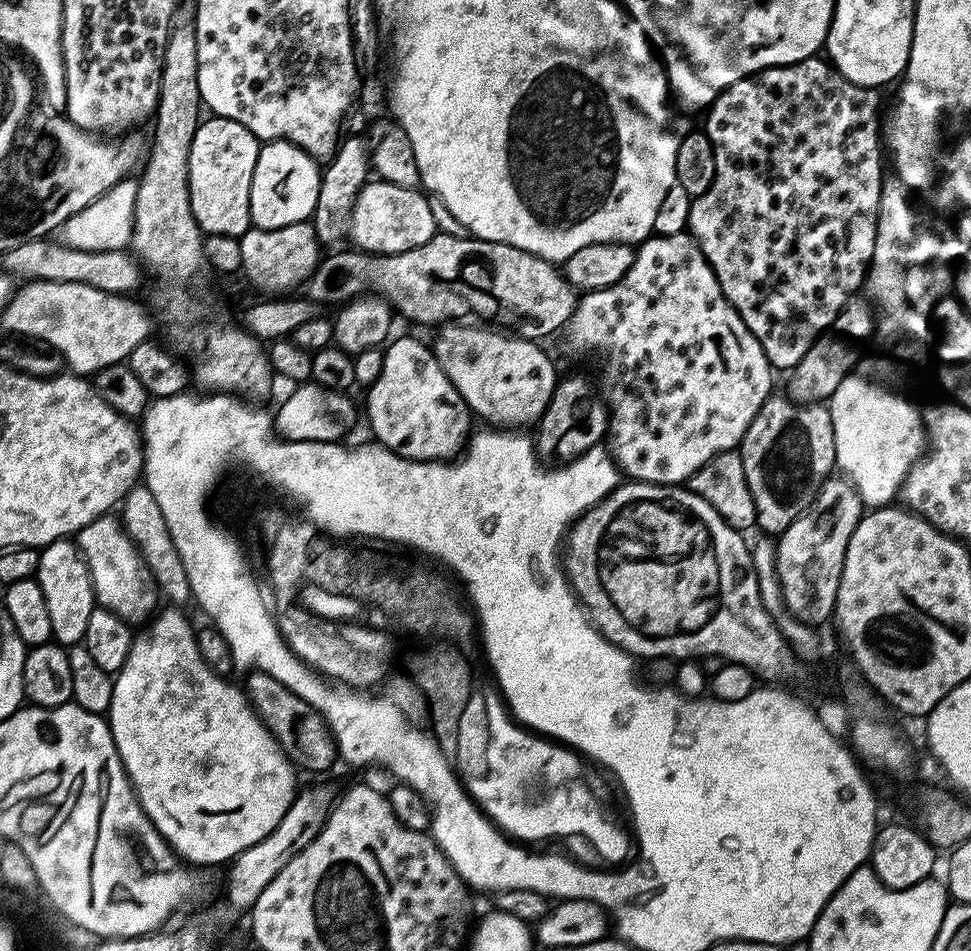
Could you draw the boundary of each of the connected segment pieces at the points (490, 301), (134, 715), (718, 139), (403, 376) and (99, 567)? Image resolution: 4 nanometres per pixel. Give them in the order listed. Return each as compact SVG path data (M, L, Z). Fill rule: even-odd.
M444 230L437 231L428 242L416 246L405 253L392 255L369 255L359 250L336 252L333 256L326 255L302 285L302 296L323 306L336 304L343 306L357 297L372 293L379 296L400 312L408 320L416 324L441 323L443 312L452 312L459 306L460 300L468 308L473 308L480 316L489 316L497 320L499 327L511 330L522 340L543 341L543 336L552 336L563 329L568 319L576 312L578 303L577 289L569 284L563 271L548 260L538 258L526 250L518 250L514 246L506 246L502 242L486 242L477 240L468 234L451 236Z
M168 606L165 612L157 611L151 623L135 633L130 650L126 654L126 662L120 667L119 672L115 673L112 681L112 704L108 707L106 719L108 727L112 730L120 761L124 764L124 771L132 781L136 799L150 818L150 822L160 831L160 837L168 843L168 847L174 850L181 861L189 865L221 864L224 866L235 860L236 855L242 850L262 842L282 822L283 815L290 810L292 800L298 793L298 785L296 786L298 772L292 761L288 759L288 755L276 744L276 739L272 737L268 727L256 715L252 703L248 701L245 689L235 688L231 684L233 682L231 679L220 676L210 670L210 666L206 666L196 645L194 627L192 628L191 622L180 612L183 611L174 606Z
M814 55L805 60L800 60L797 64L783 64L777 68L766 68L764 71L757 72L755 76L750 76L746 80L734 82L728 89L721 92L718 99L707 109L708 125L706 125L706 131L712 143L712 149L714 150L716 177L710 186L710 190L706 190L706 194L695 197L687 205L688 223L686 228L696 247L699 248L701 257L707 260L708 265L712 268L712 273L718 278L720 289L724 292L724 297L732 303L732 308L742 318L742 322L750 330L750 334L754 334L754 338L758 338L758 342L766 354L768 363L772 365L773 369L780 370L780 368L785 368L785 370L791 370L796 367L798 362L802 362L806 350L810 350L810 346L814 346L816 339L828 331L829 326L834 322L834 318L838 318L842 306L846 306L846 302L853 299L859 293L856 291L859 288L861 291L862 285L865 283L866 273L871 265L872 255L874 254L874 238L876 237L876 223L878 222L878 210L880 209L880 195L882 194L882 186L886 179L884 164L880 161L880 152L882 156L882 112L880 116L880 100L876 96L879 96L877 89L863 88L854 82L850 82L838 69L833 68L827 59L821 58L819 55Z
M412 336L394 340L383 349L381 373L367 389L368 424L376 435L373 437L406 460L448 462L459 457L470 438L470 413L464 399L438 366L427 343Z
M112 514L100 516L76 533L74 543L80 549L80 556L88 567L97 605L114 614L124 624L147 625L158 608L158 589L150 570L144 565L144 559L124 532L124 526L119 519Z

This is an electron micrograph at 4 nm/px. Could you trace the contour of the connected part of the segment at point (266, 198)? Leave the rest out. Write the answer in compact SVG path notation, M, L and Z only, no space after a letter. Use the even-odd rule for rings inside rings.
M288 140L265 143L258 154L258 166L254 166L254 182L250 186L253 225L274 229L307 221L316 208L321 175L321 165Z

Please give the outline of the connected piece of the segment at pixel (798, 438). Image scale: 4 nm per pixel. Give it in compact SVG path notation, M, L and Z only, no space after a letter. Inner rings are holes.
M795 403L790 405L790 416L784 418L784 424L774 430L770 444L747 444L741 440L738 451L742 458L742 470L746 472L746 486L750 486L750 498L754 498L755 527L761 528L764 534L781 534L790 527L812 507L821 486L829 478L825 472L816 472L816 464L812 464L812 440L808 440L808 428L804 428L804 406Z

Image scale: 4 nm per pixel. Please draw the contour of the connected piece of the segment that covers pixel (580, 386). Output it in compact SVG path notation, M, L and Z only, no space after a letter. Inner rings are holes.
M568 376L559 381L556 389L552 391L550 402L546 410L541 414L538 421L540 433L535 433L534 443L537 457L541 461L560 460L559 462L571 462L577 460L582 454L586 454L591 448L597 447L607 437L608 434L608 409L603 399L597 398L598 392L584 376Z

